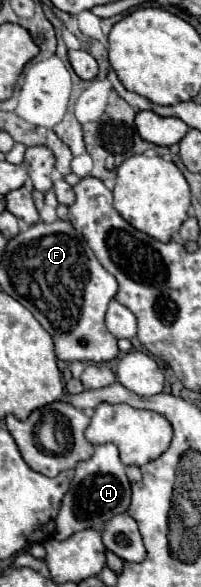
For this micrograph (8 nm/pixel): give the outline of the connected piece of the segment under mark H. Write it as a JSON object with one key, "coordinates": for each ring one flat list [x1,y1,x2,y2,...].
{"coordinates":[[101,444,95,446,95,454,85,460,83,464,77,464,75,476,71,480,69,492,63,498,59,516,57,516,57,540,67,540,75,532,83,528,101,528,107,524,113,516,127,510,131,500,131,482,127,480,125,466,119,460,119,452,113,444]]}

